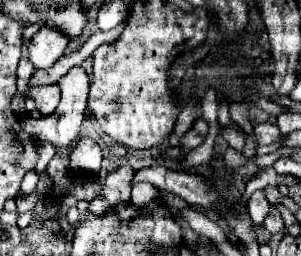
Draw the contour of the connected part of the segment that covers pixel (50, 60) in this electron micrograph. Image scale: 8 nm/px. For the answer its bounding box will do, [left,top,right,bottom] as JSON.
[27,27,69,69]

